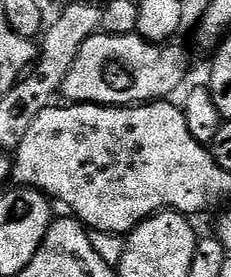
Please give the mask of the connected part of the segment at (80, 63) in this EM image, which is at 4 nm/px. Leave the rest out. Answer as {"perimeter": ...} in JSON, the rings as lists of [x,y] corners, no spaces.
{"perimeter":[[[139,33],[135,35],[91,35],[78,49],[78,57],[74,57],[74,65],[70,65],[70,73],[66,73],[66,81],[60,86],[60,95],[69,104],[96,103],[100,107],[131,107],[141,103],[164,101],[179,89],[188,75],[188,55],[179,47],[179,42],[169,41],[163,45],[149,43]]]}

